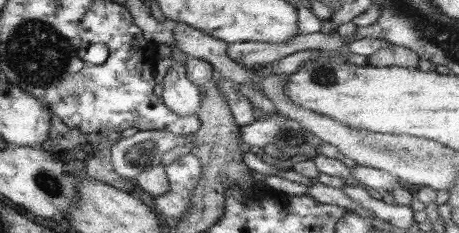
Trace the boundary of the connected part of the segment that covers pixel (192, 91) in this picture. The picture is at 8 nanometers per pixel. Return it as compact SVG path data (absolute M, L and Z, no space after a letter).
M175 61L168 68L162 82L162 101L178 115L192 115L198 112L202 99L198 85L186 77L184 62Z

